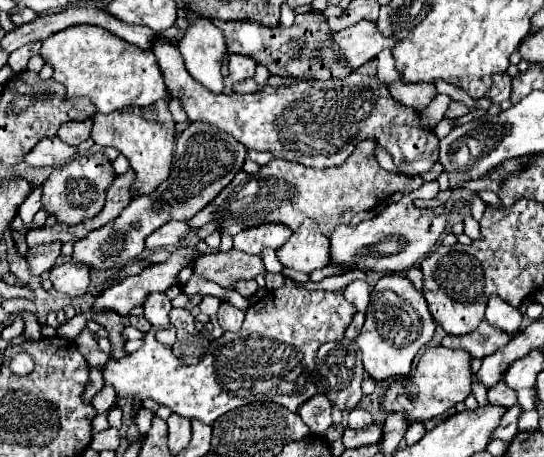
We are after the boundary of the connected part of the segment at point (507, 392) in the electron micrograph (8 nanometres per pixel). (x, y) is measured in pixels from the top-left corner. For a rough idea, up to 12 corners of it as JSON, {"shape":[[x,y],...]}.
{"shape":[[500,381],[488,389],[488,401],[512,407],[516,391]]}

